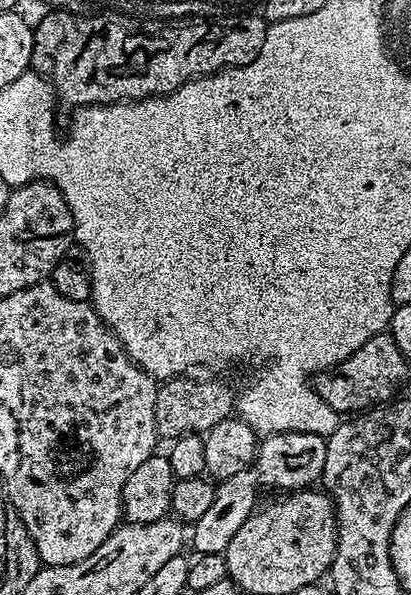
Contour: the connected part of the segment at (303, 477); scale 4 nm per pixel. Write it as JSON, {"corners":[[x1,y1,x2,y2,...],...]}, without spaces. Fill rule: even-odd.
{"corners":[[282,431,281,434,266,436,258,444,255,459,249,466,216,484,212,504,204,516,192,524,193,551,196,554,205,552,224,554,235,533,256,510,260,489,273,487,289,493,314,486,323,475,326,448,326,438,313,433]]}

